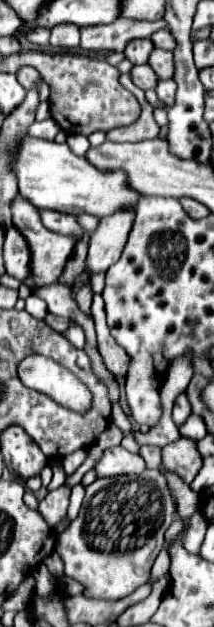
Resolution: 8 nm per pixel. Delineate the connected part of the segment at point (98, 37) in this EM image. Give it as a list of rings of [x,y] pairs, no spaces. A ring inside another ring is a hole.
[[[120,18],[108,25],[92,25],[80,29],[80,46],[88,51],[124,51],[132,39],[150,37],[160,29],[166,29],[163,19],[146,21]]]

